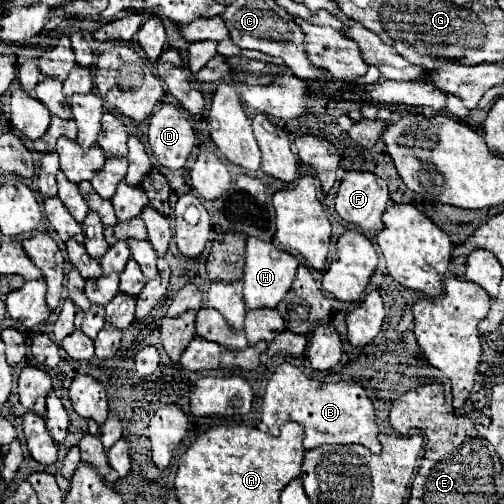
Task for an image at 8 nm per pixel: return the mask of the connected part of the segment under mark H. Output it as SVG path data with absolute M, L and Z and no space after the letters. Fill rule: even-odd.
M249 237L247 247L245 247L245 275L243 275L243 285L245 285L243 295L245 295L247 311L261 309L261 307L273 309L283 299L283 295L291 289L297 267L299 267L297 257L293 257L285 251L279 251L275 245L267 243L267 241Z

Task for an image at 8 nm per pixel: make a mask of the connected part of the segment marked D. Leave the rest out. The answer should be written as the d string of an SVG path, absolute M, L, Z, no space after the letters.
M161 105L149 117L149 149L167 169L183 169L195 145L191 119L181 107Z

